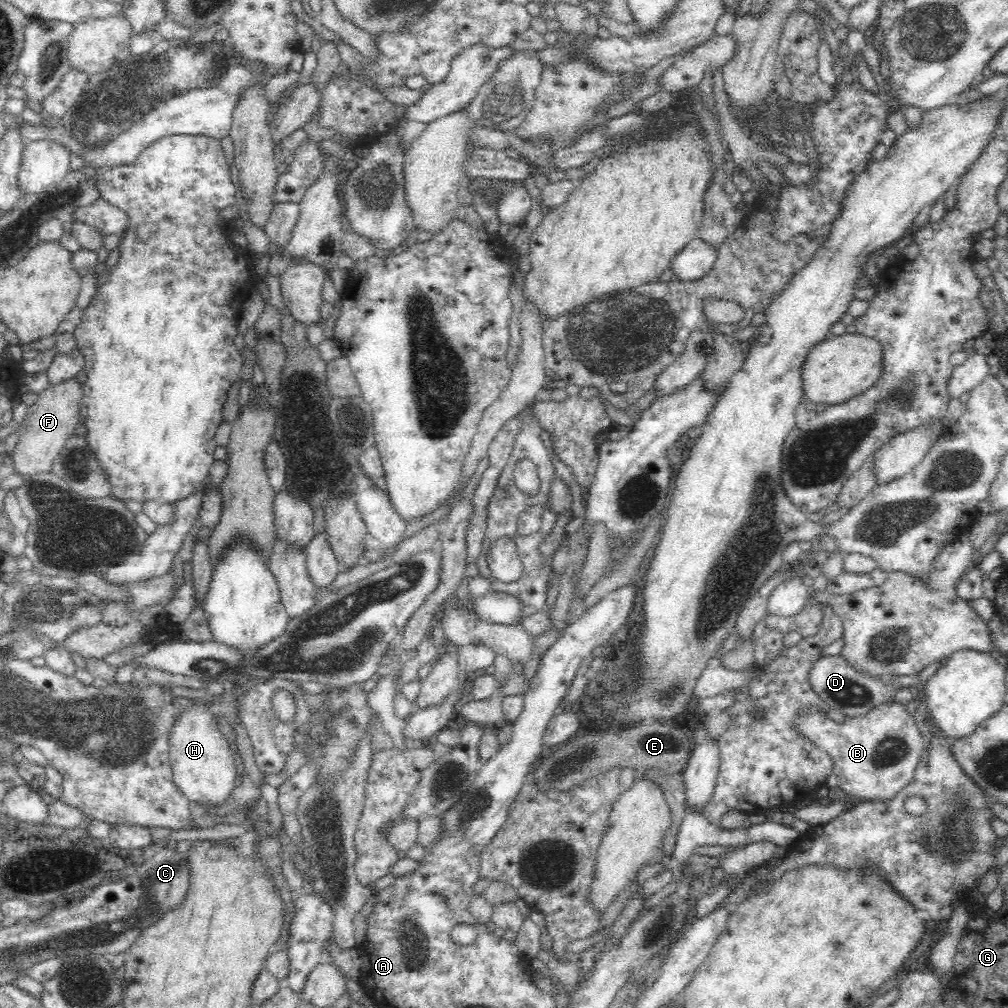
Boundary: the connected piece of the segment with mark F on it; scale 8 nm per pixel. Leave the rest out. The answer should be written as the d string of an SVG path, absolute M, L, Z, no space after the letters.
M70 379L54 386L50 385L39 394L35 404L28 406L26 417L22 425L16 428L19 441L13 450L13 467L16 473L23 479L26 477L40 476L42 473L50 473L54 459L64 448L66 441L74 435L74 426L81 422L80 402L82 398L82 387L76 379Z

